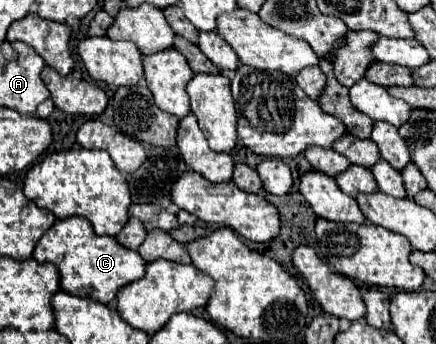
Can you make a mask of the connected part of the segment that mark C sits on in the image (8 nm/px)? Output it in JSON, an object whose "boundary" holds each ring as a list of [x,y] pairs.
{"boundary":[[[65,218],[57,220],[49,232],[37,242],[33,250],[33,258],[41,264],[55,264],[61,274],[61,288],[75,296],[89,296],[97,302],[111,302],[119,288],[139,280],[145,274],[145,260],[123,246],[111,236],[97,236],[93,226],[85,218]]]}

